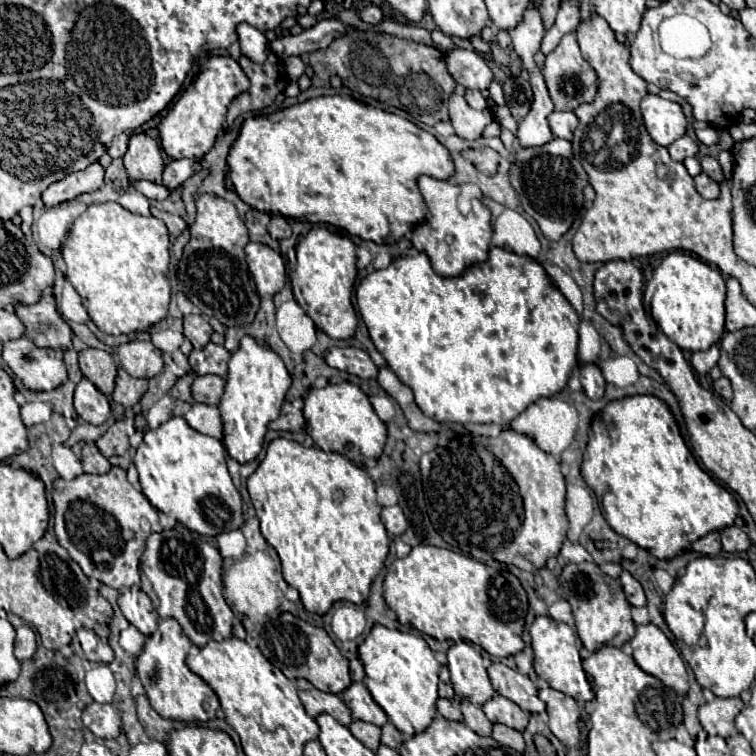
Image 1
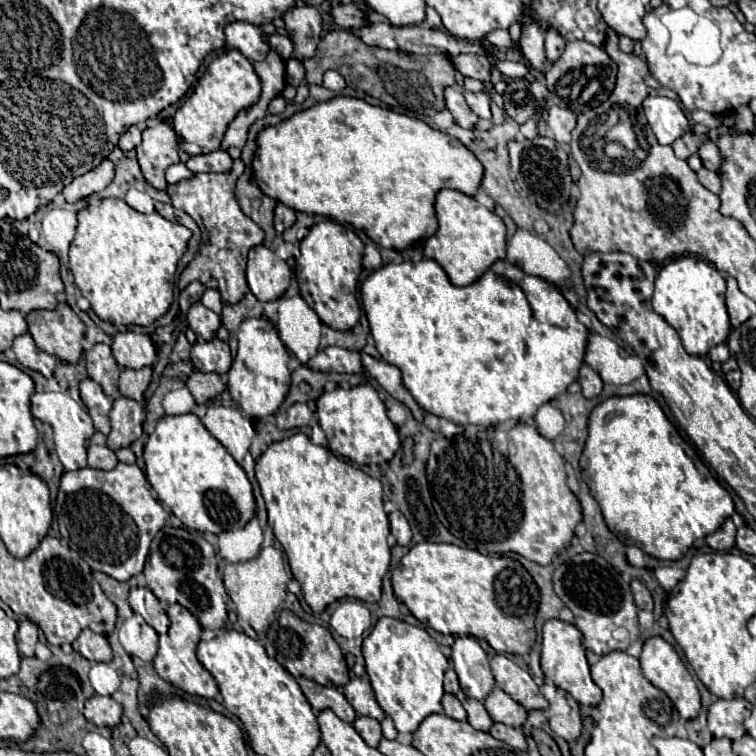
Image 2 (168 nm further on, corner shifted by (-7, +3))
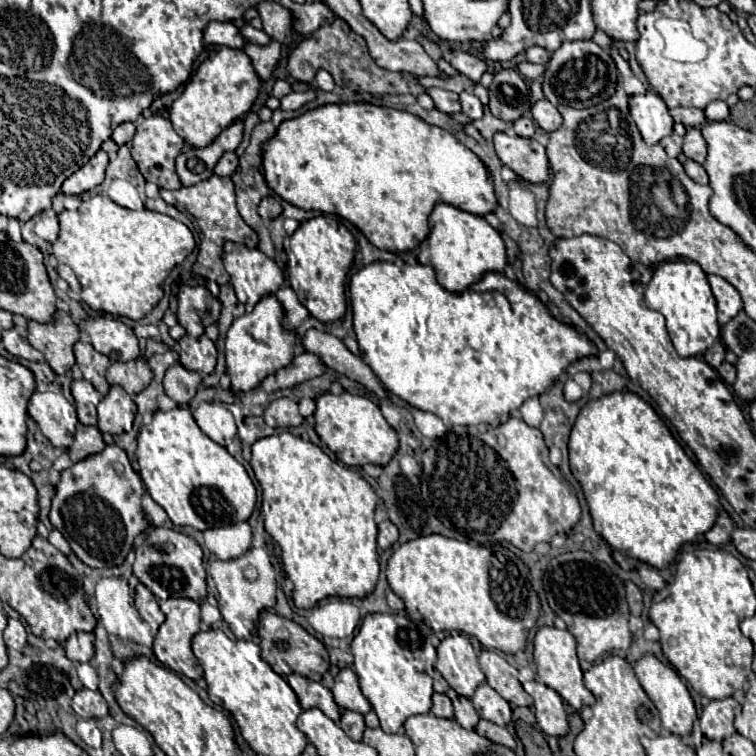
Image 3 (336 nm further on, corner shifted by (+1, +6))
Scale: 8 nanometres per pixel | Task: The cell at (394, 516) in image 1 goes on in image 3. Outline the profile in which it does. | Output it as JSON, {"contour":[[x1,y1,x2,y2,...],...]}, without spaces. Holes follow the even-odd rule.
{"contour":[[390,519,382,521,382,523,378,525,378,545,380,545,382,549,388,549,388,547,392,547,396,541,398,541,398,527,396,527]]}

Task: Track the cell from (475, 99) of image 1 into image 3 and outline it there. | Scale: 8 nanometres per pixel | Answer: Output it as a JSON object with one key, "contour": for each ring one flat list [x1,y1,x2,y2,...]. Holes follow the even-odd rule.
{"contour":[[460,93,460,103,462,103,462,113,468,115,470,119,480,119,482,117,482,103,474,93]]}

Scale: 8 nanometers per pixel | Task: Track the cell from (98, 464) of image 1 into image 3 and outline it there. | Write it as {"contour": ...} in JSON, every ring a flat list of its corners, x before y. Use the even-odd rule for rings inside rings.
{"contour":[[78,425,76,435,74,435,74,443,68,449,68,455,72,459,72,463,78,463,94,453,102,453,102,449,106,447,102,433,98,431,98,427,88,427,88,425]]}

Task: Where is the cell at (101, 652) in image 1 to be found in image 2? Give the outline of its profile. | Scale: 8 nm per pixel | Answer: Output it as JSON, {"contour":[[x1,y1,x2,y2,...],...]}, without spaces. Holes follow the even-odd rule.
{"contour":[[82,630,76,642,78,642,78,652,86,660,90,662,110,662,112,660,112,652,110,652,110,644,106,636,90,632,90,630]]}

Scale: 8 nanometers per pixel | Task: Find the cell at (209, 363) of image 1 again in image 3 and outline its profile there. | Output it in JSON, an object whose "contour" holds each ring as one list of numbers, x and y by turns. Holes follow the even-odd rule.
{"contour":[[184,335,180,341,180,363,198,373,212,373,216,367,216,347,214,343,202,335,200,339,192,339]]}

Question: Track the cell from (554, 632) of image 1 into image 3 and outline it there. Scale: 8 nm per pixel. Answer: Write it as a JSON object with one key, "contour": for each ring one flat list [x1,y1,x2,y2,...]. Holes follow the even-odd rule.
{"contour":[[540,627,533,641,533,658,538,669,538,679,560,693,560,697,572,705,576,711,580,711,584,705,594,705,594,695,584,687,582,683,582,669,579,659,576,657,576,639,568,629,556,629,556,627]]}

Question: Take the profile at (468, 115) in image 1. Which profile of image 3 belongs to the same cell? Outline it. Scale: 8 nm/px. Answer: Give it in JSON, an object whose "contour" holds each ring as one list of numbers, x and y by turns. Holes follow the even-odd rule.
{"contour":[[430,87,428,95,434,99,434,105,436,105,438,111,448,113,448,115,460,113,460,101,458,101,456,93,444,91,444,89,438,89,438,87]]}

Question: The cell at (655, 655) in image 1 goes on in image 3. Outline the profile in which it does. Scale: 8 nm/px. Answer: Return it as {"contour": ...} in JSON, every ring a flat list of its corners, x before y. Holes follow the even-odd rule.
{"contour":[[648,653,640,661,636,661,634,671,636,671,636,677,638,677,640,685,644,687,644,691,648,693,648,697,652,699,652,703,660,711,662,727,676,733,676,735,688,735,692,731,692,723,696,721,696,707,694,707,694,701,690,697,690,691,688,691,686,683,682,681,682,677,670,665,662,663,652,653]]}

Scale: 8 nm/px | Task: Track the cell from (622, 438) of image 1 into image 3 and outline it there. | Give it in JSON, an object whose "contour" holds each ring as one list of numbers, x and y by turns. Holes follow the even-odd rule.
{"contour":[[618,391,596,401,588,401,572,427,568,449,572,475,582,485,596,533,604,537,612,549,656,569,668,567,680,545,706,533,718,517,720,501,714,487,676,443,658,413,636,393]]}

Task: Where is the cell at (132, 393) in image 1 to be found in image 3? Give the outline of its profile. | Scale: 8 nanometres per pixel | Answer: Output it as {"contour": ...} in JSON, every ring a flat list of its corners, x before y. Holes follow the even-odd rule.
{"contour":[[142,357,134,359,134,361,128,361,128,363,116,361,108,369,106,381,110,385,120,385,126,393,130,393,134,397,144,387,148,387,148,383,152,381,152,371,150,371,148,363]]}

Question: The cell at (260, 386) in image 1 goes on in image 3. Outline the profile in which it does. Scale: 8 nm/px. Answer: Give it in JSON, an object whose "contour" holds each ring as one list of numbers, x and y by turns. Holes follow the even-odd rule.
{"contour":[[264,297,254,307,254,311,232,321,226,335,226,373,230,377,232,389,248,393,256,389,262,379,270,373,276,373,280,367,286,367,294,357,296,333,286,333,280,325,282,307,276,297]]}

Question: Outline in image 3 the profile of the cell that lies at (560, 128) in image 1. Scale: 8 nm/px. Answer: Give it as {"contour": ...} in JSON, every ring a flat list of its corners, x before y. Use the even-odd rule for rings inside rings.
{"contour":[[548,99,536,101,534,107,532,107,532,115,534,115,534,121,548,133,560,129,560,125,562,125,560,111]]}

